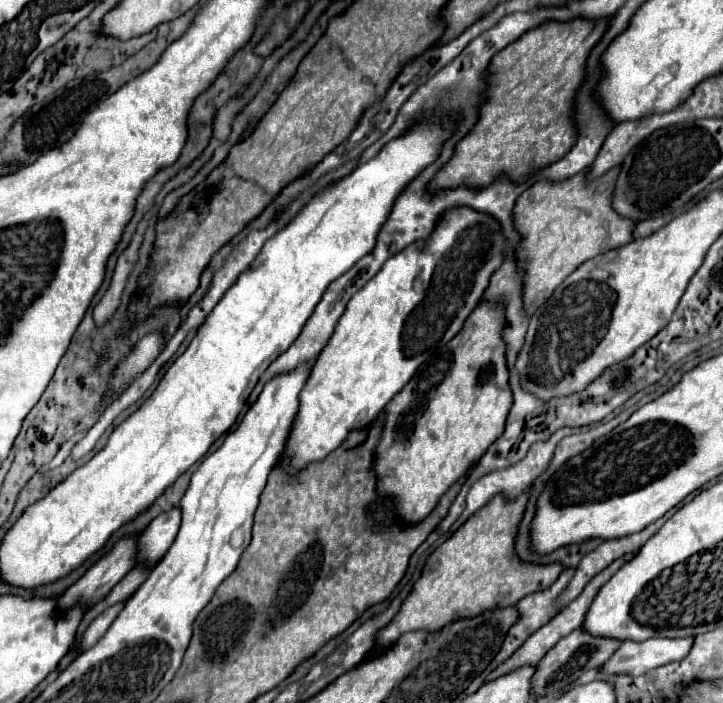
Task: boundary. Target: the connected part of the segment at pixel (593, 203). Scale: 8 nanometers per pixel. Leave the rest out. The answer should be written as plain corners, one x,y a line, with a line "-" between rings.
619,166
601,178
589,180
587,174
589,168
561,182
543,178
529,186
517,200
515,226
523,234
517,260
527,272
523,290
527,314
533,314
545,304
553,290
585,260
633,240
637,222
619,216
611,206

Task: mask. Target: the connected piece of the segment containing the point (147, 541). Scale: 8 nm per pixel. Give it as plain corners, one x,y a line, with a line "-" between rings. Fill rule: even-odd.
171,508
167,512
159,514
141,532
141,538
139,538
139,546
141,546
139,562
149,560
153,564
153,562
161,560
161,556
173,544
177,532
179,532
179,526
181,526
181,510
179,508

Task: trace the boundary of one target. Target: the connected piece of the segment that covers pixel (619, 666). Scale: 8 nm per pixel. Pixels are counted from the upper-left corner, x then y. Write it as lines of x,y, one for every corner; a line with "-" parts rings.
693,636
689,638
649,638
643,642
627,640
615,654
605,662
603,670
609,674
633,674
641,676
653,668
669,662
683,660
693,648

